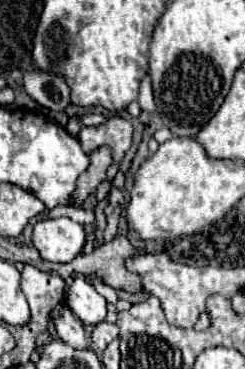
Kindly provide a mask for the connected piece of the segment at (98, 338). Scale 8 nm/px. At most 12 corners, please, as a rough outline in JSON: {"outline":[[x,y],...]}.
{"outline":[[107,321],[93,327],[95,347],[103,351],[119,337],[119,327]]}

